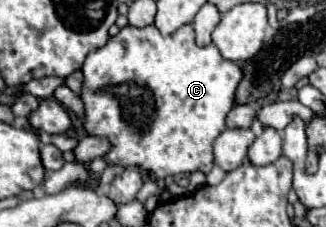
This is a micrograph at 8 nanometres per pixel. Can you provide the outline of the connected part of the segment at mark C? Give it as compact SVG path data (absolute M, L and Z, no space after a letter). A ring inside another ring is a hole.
M146 25L146 27L122 27L120 33L116 37L110 37L108 43L96 51L92 51L84 65L82 65L82 71L84 71L84 83L82 83L82 93L80 93L80 99L84 103L84 117L82 117L82 125L84 125L84 131L88 135L96 135L96 137L106 137L110 141L110 151L104 155L104 161L108 165L120 165L120 167L140 167L144 171L152 171L158 179L164 179L168 175L180 175L180 173L194 173L194 171L202 171L202 173L208 173L214 165L214 157L212 157L212 143L214 139L226 129L224 125L224 115L228 115L228 111L234 107L234 93L236 93L236 87L240 83L240 79L244 77L244 71L240 65L232 63L232 61L226 61L222 59L220 51L214 47L214 45L208 45L208 47L198 47L194 43L194 31L192 31L192 25L182 25L178 31L174 31L172 35L168 37L162 37L160 31L154 27L154 25Z

